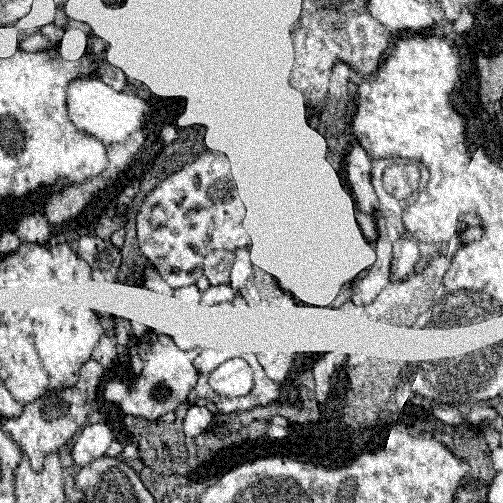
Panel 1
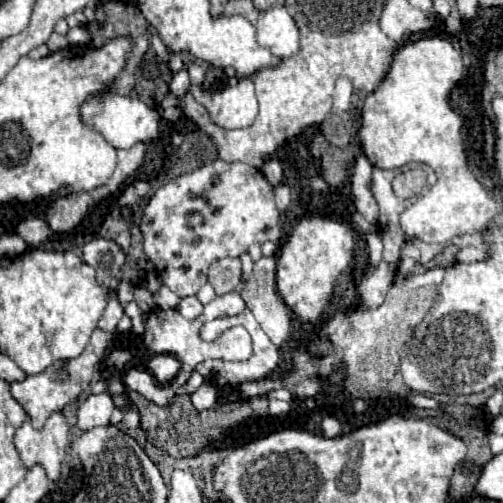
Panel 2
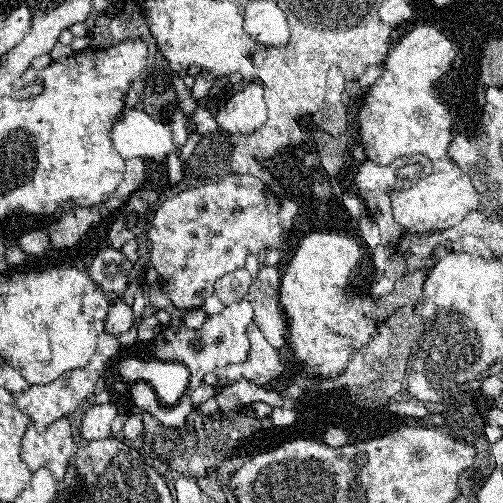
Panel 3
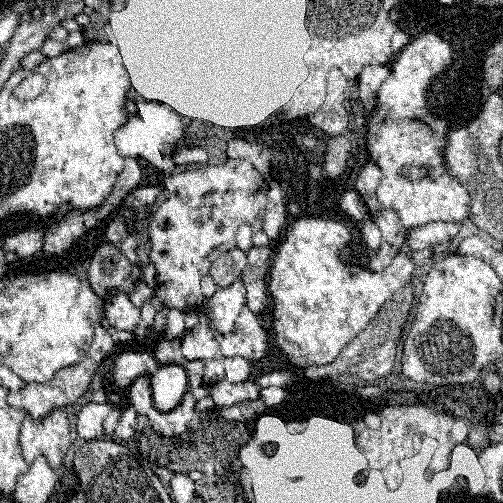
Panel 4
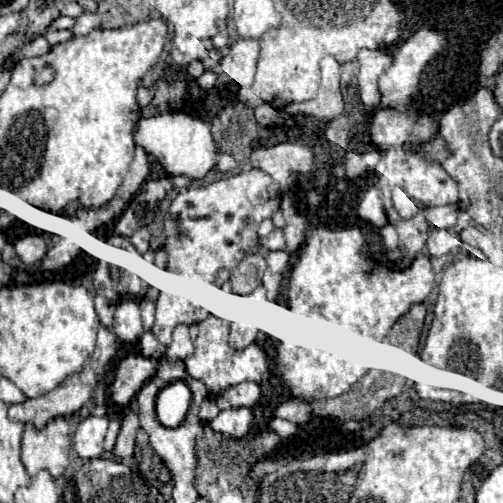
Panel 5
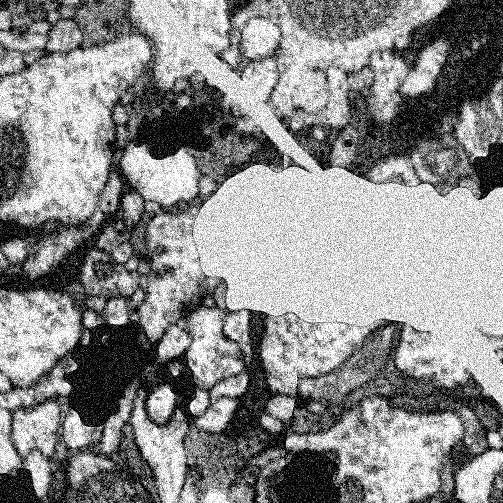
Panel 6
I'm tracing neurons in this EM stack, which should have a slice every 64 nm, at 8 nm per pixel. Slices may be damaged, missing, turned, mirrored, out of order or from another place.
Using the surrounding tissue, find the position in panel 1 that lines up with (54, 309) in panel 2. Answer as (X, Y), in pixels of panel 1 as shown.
(50, 332)

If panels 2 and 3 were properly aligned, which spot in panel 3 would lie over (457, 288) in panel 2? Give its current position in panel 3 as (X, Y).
(451, 278)

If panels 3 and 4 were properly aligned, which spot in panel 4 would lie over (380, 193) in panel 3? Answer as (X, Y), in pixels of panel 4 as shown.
(383, 194)

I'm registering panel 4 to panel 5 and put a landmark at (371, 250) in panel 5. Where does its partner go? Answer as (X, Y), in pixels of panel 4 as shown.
(352, 247)

